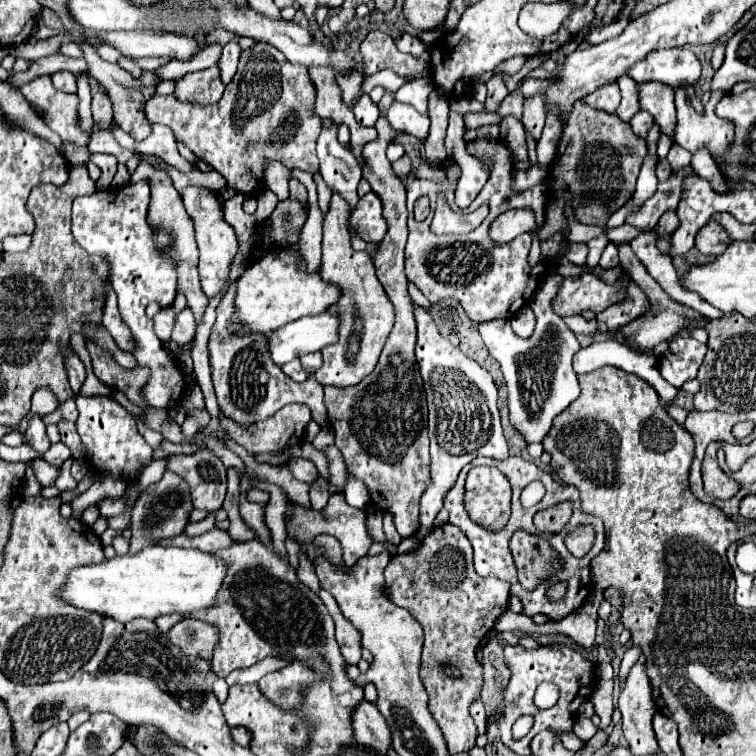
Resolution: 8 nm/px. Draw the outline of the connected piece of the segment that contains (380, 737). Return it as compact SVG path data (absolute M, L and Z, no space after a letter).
M366 699L352 711L352 729L358 745L374 747L378 753L386 753L390 747L390 729L378 707Z

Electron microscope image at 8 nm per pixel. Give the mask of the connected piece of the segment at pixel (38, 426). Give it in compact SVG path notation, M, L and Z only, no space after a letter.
M38 415L38 417L32 417L32 421L30 421L30 425L28 425L28 429L26 429L24 435L26 435L26 439L28 439L28 445L30 445L36 453L44 455L44 453L50 449L50 441L48 441L48 437L46 437L46 427L44 427L40 415Z

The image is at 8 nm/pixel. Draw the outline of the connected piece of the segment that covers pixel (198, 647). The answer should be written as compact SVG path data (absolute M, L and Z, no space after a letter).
M184 619L178 621L168 633L168 639L174 641L174 645L178 645L182 649L184 655L206 655L212 657L212 649L214 649L214 641L216 637L216 629L210 629L210 625L206 625L204 621L198 619Z

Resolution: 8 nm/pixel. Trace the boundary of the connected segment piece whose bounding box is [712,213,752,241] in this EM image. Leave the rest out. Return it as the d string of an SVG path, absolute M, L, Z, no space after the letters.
M714 213L712 219L718 221L726 229L726 233L730 235L730 239L746 239L746 241L752 239L752 229L748 229L746 225L742 225L730 213Z

